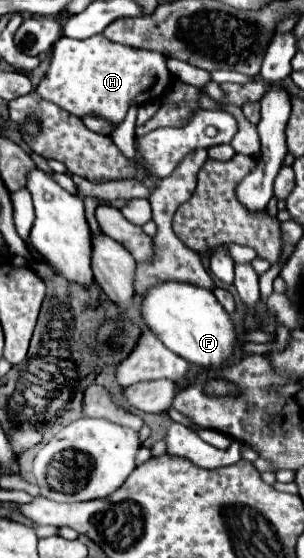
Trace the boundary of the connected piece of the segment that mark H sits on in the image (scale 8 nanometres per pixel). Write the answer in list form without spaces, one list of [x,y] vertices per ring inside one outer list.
[[[103,34],[87,40],[63,36],[53,44],[53,60],[47,74],[39,82],[37,92],[77,118],[97,116],[111,124],[121,124],[131,104],[143,104],[165,94],[171,80],[165,60],[167,58],[159,52],[115,44]]]

